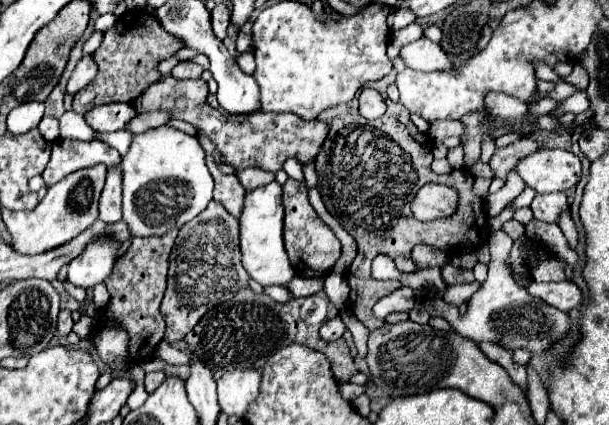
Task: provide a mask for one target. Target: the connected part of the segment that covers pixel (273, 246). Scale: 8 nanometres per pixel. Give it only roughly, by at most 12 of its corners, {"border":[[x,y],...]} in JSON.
{"border":[[282,186],[246,192],[242,266],[262,286],[294,276],[282,240]]}

